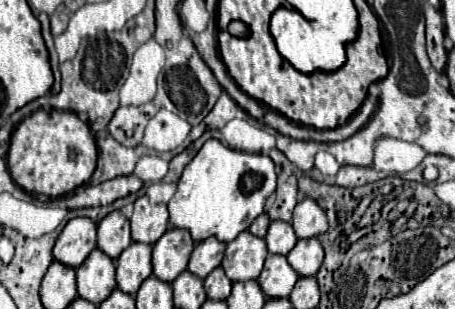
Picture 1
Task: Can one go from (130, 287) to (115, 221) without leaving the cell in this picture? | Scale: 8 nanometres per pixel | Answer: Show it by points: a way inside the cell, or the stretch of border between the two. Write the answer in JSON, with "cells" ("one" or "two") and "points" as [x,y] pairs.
{"cells":"two","points":[[115,261],[132,242]]}

